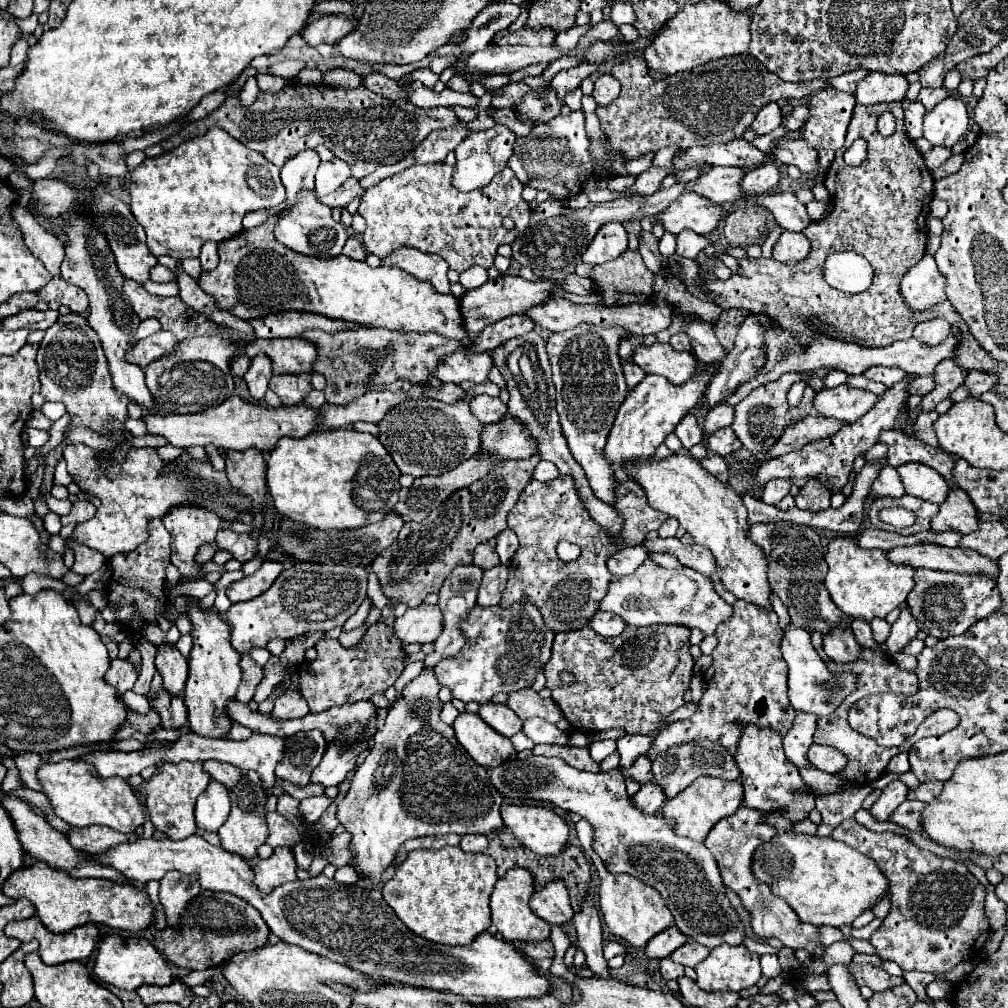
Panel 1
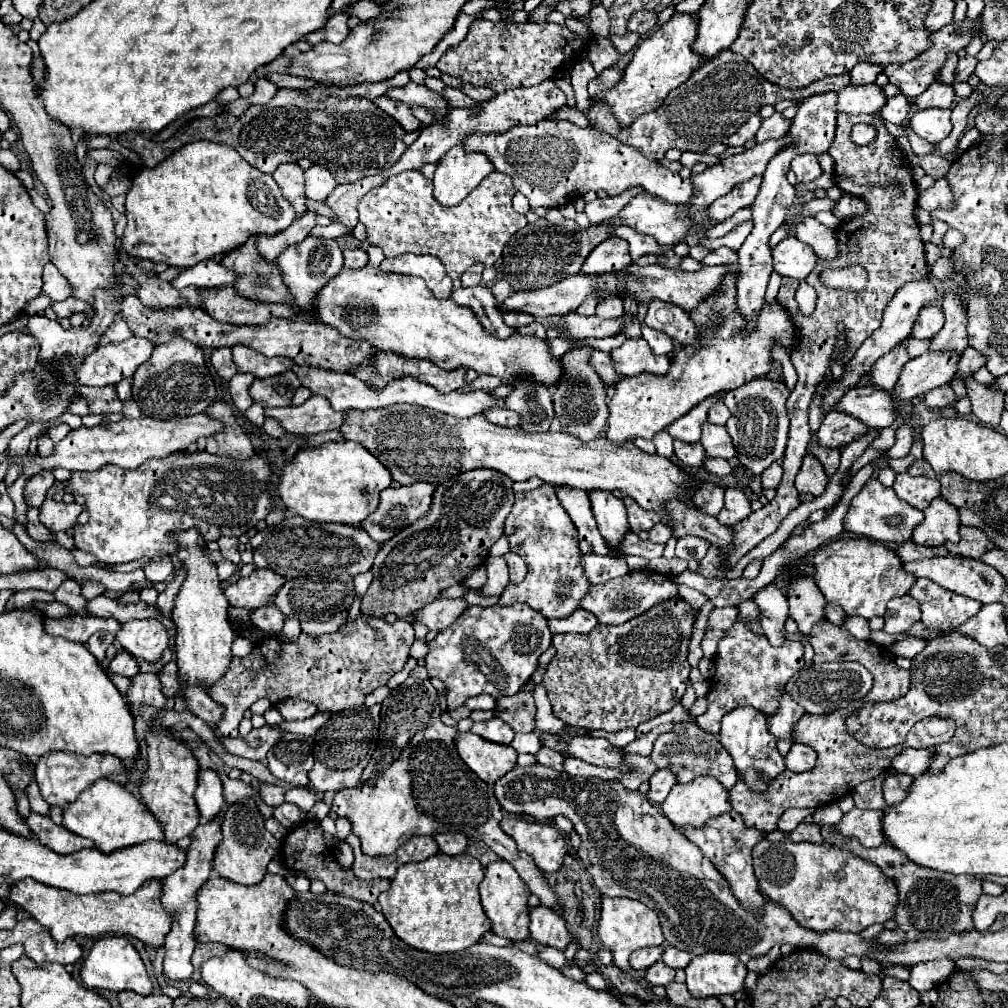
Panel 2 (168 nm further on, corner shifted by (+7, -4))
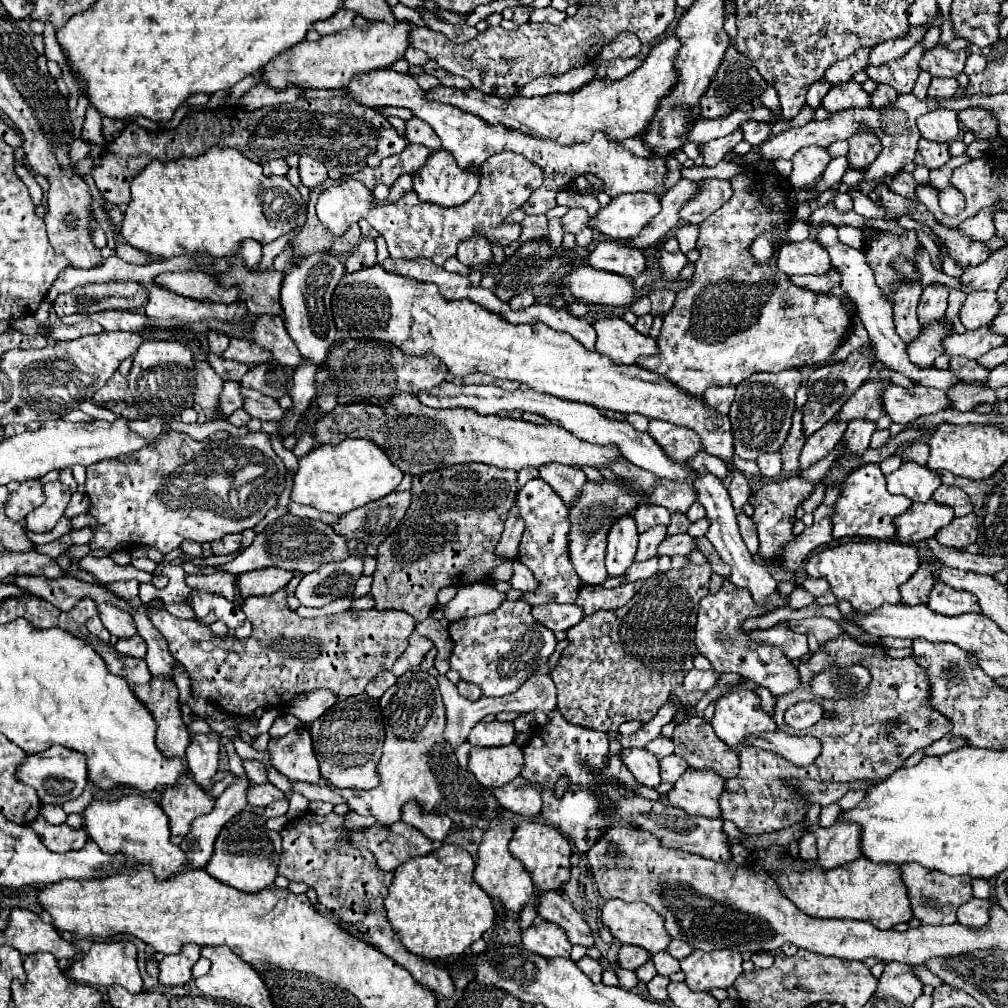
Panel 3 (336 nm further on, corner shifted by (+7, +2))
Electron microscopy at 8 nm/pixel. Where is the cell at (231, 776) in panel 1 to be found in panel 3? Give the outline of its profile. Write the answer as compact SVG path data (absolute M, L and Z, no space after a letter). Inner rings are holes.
M263 783L263 785L251 785L247 791L247 799L251 807L267 807L271 801L287 799L287 797L283 791L279 791L271 783Z

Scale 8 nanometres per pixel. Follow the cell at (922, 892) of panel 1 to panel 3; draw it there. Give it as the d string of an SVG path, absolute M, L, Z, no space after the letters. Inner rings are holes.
M907 863L901 865L903 871L903 881L909 889L909 901L913 907L913 915L923 923L923 925L951 925L957 921L957 909L959 905L967 903L971 895L971 877L949 877L939 871L925 869L919 863Z

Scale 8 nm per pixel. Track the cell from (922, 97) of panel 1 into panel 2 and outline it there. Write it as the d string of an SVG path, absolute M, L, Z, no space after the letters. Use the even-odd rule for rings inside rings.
M935 81L935 83L931 83L931 87L925 93L915 97L913 103L919 109L931 109L931 107L949 107L953 103L953 99L955 99L953 87Z

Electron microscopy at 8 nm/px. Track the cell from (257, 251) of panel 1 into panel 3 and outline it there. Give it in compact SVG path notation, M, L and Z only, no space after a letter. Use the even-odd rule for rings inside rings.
M381 265L347 273L335 289L333 317L337 329L347 339L389 341L409 355L433 353L455 377L481 371L499 379L519 381L565 401L579 401L625 415L639 413L649 419L663 419L693 429L709 455L723 461L733 457L729 417L707 407L703 397L693 397L667 377L639 365L615 365L609 357L585 349L571 335L559 333L543 323L511 325L471 301L447 301L433 283L419 283L387 273Z

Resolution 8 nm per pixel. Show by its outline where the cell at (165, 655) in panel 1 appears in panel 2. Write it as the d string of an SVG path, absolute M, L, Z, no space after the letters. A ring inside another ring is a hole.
M157 619L127 621L121 625L115 637L129 653L145 659L147 663L159 663L163 651L169 645L167 629Z

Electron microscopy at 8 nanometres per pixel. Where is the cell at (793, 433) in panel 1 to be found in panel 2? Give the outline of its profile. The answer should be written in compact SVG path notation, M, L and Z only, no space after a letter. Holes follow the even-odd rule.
M829 411L821 421L821 427L817 429L817 443L825 447L845 447L857 435L863 435L867 429L869 427L845 413Z

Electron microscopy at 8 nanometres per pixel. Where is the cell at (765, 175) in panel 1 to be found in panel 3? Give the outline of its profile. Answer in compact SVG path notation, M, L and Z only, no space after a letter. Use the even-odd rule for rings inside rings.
M705 179L705 181L699 181L699 185L703 185L703 189L699 189L699 193L691 201L687 201L687 205L683 205L679 213L679 217L685 223L695 223L695 225L701 223L723 203L727 203L733 195L729 181Z

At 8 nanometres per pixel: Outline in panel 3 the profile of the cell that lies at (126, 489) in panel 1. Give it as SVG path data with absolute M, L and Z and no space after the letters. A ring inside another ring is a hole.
M171 431L163 441L159 441L159 445L147 445L147 449L139 449L139 453L131 453L131 457L99 461L99 465L87 467L85 491L91 499L89 513L99 521L89 547L117 549L147 545L161 553L169 553L185 539L205 543L229 533L253 529L269 509L277 507L277 499L285 489L285 473L283 461L275 455L269 435L263 431L221 441L195 441L187 433Z

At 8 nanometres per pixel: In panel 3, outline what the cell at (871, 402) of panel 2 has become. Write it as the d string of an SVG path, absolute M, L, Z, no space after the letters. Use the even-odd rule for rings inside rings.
M891 385L883 393L883 405L895 423L907 425L923 415L933 415L937 411L949 409L951 401L945 391L935 387L921 387L911 391L899 385Z

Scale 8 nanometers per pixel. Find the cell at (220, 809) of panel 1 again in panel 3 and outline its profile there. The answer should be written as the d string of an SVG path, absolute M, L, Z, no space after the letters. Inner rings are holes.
M195 733L187 747L187 765L195 781L209 791L213 785L213 775L217 773L219 761L219 735L217 733Z

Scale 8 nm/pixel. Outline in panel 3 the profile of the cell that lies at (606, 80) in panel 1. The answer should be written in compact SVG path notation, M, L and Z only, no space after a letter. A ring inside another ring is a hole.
M631 57L631 59L613 59L607 63L607 77L609 79L623 79L627 77L631 71L635 71L641 65L639 57Z

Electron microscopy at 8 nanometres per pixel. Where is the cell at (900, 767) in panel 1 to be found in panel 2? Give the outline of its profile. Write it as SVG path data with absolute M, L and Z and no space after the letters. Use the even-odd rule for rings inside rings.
M903 749L891 761L891 769L895 769L897 773L907 773L911 777L923 775L929 767L931 755L933 755L933 749Z

